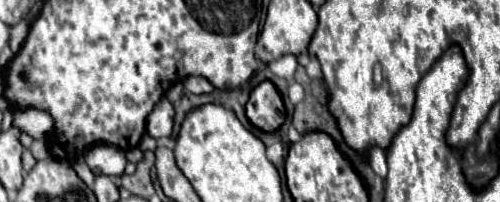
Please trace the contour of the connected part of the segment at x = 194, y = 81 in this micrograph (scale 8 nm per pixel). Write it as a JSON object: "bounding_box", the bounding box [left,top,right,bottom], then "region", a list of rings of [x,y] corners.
{"bounding_box":[183,76,215,94],"region":[[[191,76],[191,78],[185,78],[183,80],[183,86],[185,86],[185,90],[189,90],[189,92],[193,92],[193,94],[209,94],[209,92],[213,92],[215,88],[205,80],[205,78],[195,78],[195,76]]]}

